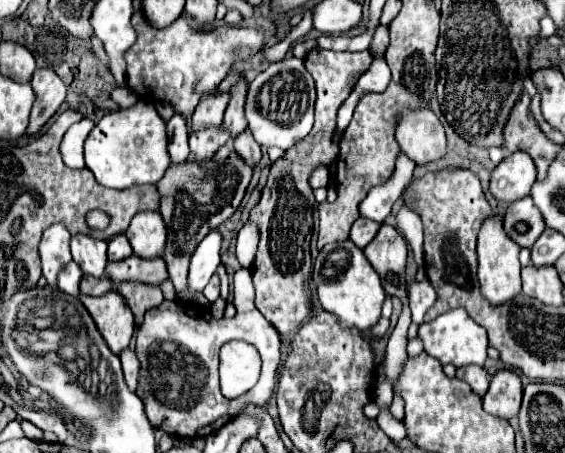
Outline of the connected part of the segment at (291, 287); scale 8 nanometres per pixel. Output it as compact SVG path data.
M316 47L306 55L304 63L308 73L314 77L318 93L314 127L300 143L296 143L296 147L288 149L284 157L272 163L262 199L250 211L250 221L260 227L260 245L252 263L256 307L282 335L292 335L298 331L302 321L310 317L312 295L308 281L312 269L310 235L314 195L308 185L308 177L318 165L330 165L336 159L338 147L332 143L332 135L336 131L336 113L352 91L352 79L370 67L372 55L368 51L336 53Z

